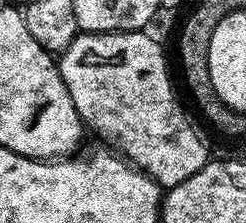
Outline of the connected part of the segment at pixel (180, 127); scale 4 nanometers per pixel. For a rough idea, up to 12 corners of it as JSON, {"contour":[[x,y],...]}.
{"contour":[[80,32],[79,119],[159,187],[209,161],[147,32]]}

